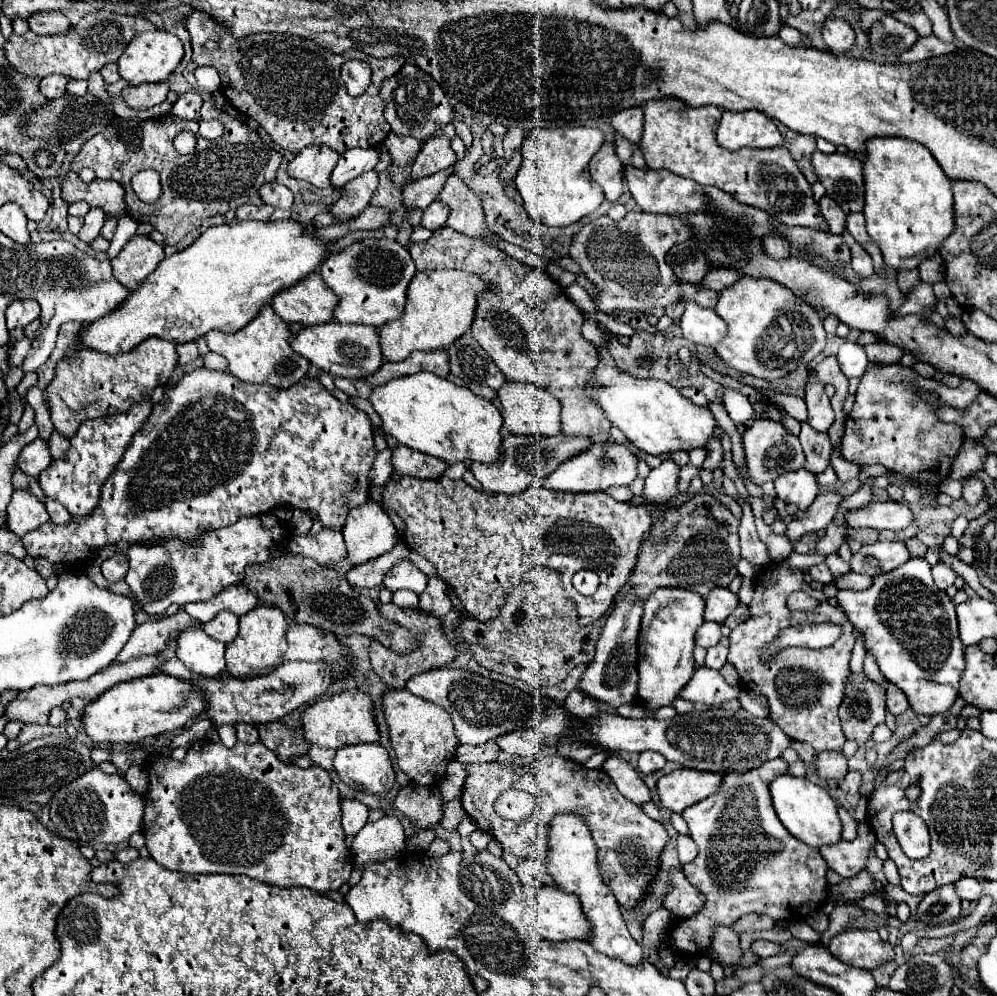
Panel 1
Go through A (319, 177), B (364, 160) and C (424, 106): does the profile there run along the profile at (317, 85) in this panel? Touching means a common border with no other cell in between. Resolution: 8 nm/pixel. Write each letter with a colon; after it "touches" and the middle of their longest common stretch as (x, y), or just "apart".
A: touches (320, 144)
B: touches (359, 146)
C: touches (383, 98)

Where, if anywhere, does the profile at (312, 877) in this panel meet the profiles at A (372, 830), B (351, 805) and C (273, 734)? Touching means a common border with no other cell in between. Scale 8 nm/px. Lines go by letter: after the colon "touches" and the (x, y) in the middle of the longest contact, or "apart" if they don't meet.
A: touches (352, 856)
B: touches (340, 818)
C: touches (274, 753)

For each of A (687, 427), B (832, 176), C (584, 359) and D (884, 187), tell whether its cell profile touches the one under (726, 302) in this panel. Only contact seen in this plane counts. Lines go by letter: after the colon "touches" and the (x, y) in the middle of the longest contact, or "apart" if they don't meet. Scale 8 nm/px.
A: apart
B: apart
C: apart
D: apart

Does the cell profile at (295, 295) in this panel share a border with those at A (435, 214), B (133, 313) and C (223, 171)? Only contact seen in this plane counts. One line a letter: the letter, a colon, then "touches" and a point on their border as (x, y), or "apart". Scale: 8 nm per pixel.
A: apart
B: touches (290, 285)
C: apart

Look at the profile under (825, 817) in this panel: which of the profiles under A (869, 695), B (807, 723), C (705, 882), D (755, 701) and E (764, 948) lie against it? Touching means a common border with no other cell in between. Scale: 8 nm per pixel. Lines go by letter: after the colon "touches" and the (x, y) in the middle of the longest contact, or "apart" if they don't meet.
A: apart
B: apart
C: touches (780, 819)
D: apart
E: apart

